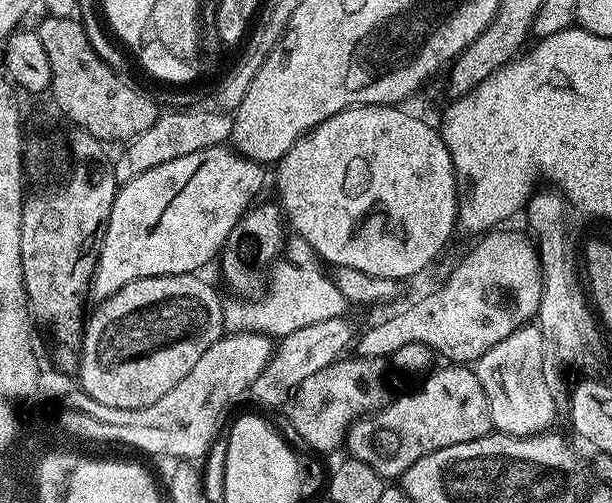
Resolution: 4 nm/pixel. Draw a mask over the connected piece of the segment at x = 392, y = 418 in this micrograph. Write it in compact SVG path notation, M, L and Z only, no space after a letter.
M448 363L445 364L445 366L445 369L440 369L437 373L429 372L427 376L423 378L425 381L421 383L420 389L414 390L413 393L404 393L401 397L393 396L383 409L356 418L355 422L348 426L346 449L349 450L347 452L351 454L351 456L357 457L359 461L366 463L370 467L374 467L374 471L378 471L380 477L385 479L399 479L406 470L410 467L414 467L414 463L418 463L418 459L422 459L422 455L430 455L430 451L438 451L442 447L454 447L454 443L470 443L474 439L482 439L486 434L493 432L490 407L488 406L486 395L482 391L482 383L478 383L478 379L476 378L475 368L469 367L464 363Z

